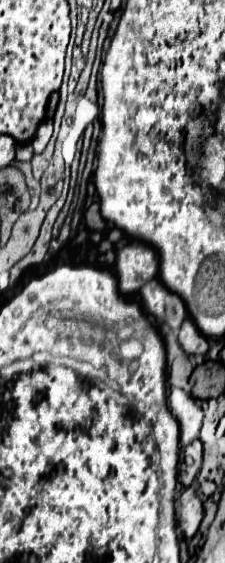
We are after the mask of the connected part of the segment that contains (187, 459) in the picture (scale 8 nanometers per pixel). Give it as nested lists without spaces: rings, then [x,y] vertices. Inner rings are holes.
[[[194,440],[186,448],[182,448],[182,452],[180,452],[178,474],[180,474],[180,482],[184,486],[190,486],[194,482],[194,478],[200,472],[200,464],[202,464],[202,442]]]

